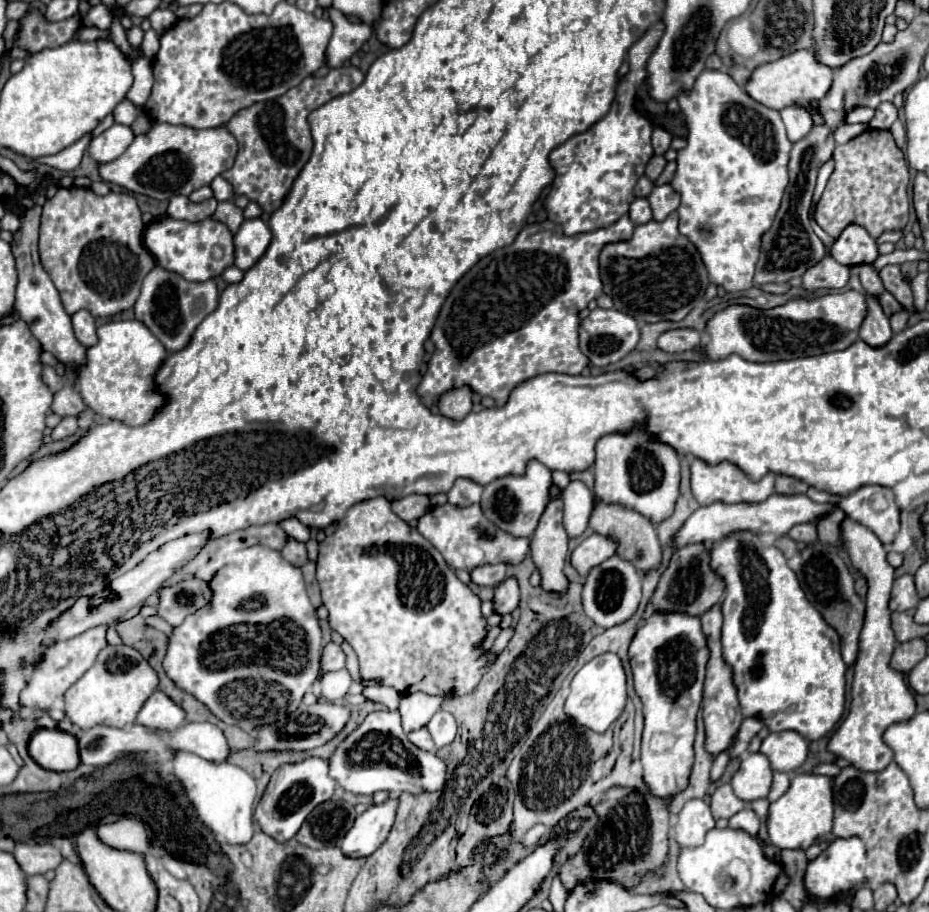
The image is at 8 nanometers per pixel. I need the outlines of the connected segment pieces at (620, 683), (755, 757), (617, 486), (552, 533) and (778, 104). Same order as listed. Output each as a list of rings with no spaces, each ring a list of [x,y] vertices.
[[[608,652],[596,656],[576,672],[570,684],[570,694],[566,698],[564,710],[580,726],[586,726],[594,732],[604,732],[620,716],[624,706],[626,706],[626,674],[620,664],[620,658]]]
[[[748,752],[740,760],[740,768],[732,776],[734,794],[746,802],[766,798],[772,784],[770,760],[762,752]]]
[[[638,424],[632,432],[626,434],[604,434],[596,442],[596,460],[594,460],[594,494],[604,502],[622,504],[632,508],[652,522],[662,522],[674,510],[678,498],[678,484],[680,484],[680,456],[672,446],[658,442],[648,430],[646,424]]]
[[[554,484],[550,490],[552,500],[548,502],[538,528],[532,536],[532,558],[542,572],[542,586],[548,592],[566,590],[566,576],[562,572],[564,558],[568,552],[568,532],[562,524],[562,488]]]
[[[796,50],[794,54],[782,56],[776,62],[768,62],[756,68],[750,82],[744,88],[756,102],[774,110],[782,110],[786,106],[792,106],[794,102],[798,104],[824,98],[832,82],[834,82],[834,70],[830,66],[818,62],[818,56],[812,50]]]

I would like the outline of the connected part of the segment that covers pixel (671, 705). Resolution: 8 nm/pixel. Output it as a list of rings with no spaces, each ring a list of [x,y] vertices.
[[[650,614],[636,628],[628,656],[634,688],[644,704],[646,718],[642,736],[644,784],[654,796],[670,800],[688,788],[694,764],[696,714],[702,706],[706,662],[710,658],[700,618],[690,618],[688,614]]]

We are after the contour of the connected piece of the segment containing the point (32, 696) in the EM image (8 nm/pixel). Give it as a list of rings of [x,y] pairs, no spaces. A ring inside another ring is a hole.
[[[96,626],[86,630],[80,636],[74,636],[70,640],[64,642],[56,642],[52,646],[48,646],[40,660],[32,666],[30,676],[28,676],[28,684],[26,688],[20,692],[20,706],[22,708],[38,708],[38,710],[48,710],[52,706],[52,702],[62,696],[96,660],[98,652],[106,646],[104,636],[106,636],[106,628],[108,626]]]

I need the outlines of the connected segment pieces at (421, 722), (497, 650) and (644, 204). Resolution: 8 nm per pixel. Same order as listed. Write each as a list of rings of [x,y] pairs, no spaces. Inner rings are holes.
[[[410,694],[404,696],[400,702],[400,714],[402,714],[402,728],[404,732],[418,730],[430,722],[430,718],[436,714],[440,708],[442,700],[438,696],[428,696],[428,694]]]
[[[509,627],[505,630],[502,630],[498,637],[494,640],[494,642],[489,645],[485,646],[484,650],[490,650],[493,654],[499,655],[504,648],[508,645],[508,642],[514,635],[514,629]]]
[[[636,198],[632,204],[630,204],[630,220],[634,224],[644,224],[652,218],[652,210],[650,210],[650,204],[646,198]]]

